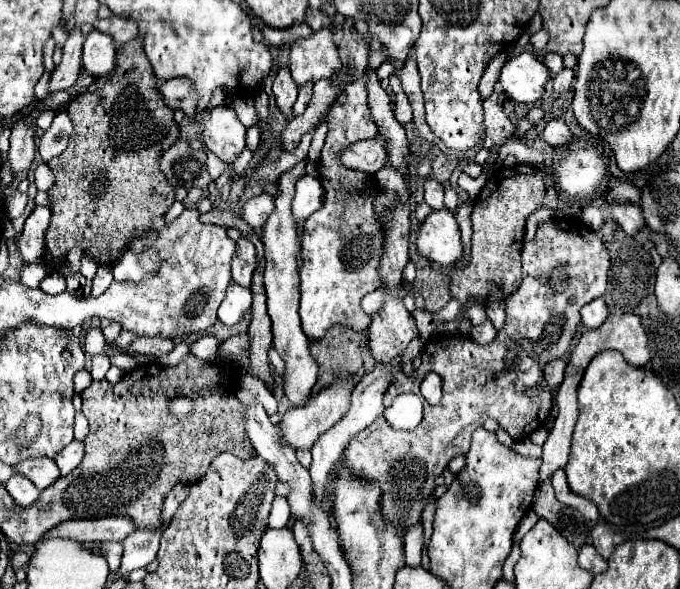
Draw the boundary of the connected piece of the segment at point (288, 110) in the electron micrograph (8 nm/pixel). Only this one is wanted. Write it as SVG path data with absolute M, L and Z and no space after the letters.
M289 68L279 70L279 74L273 82L273 94L275 94L279 110L285 116L291 116L293 114L293 104L295 104L295 98L297 98L297 84L293 82Z

